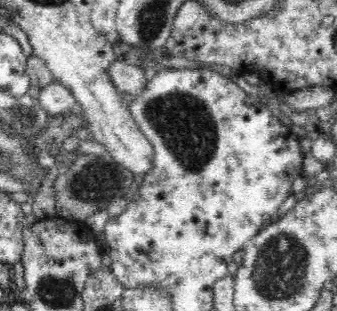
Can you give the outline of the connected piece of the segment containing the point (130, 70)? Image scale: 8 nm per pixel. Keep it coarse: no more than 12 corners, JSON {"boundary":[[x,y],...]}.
{"boundary":[[117,59],[106,67],[114,88],[127,98],[149,79],[143,68]]}

